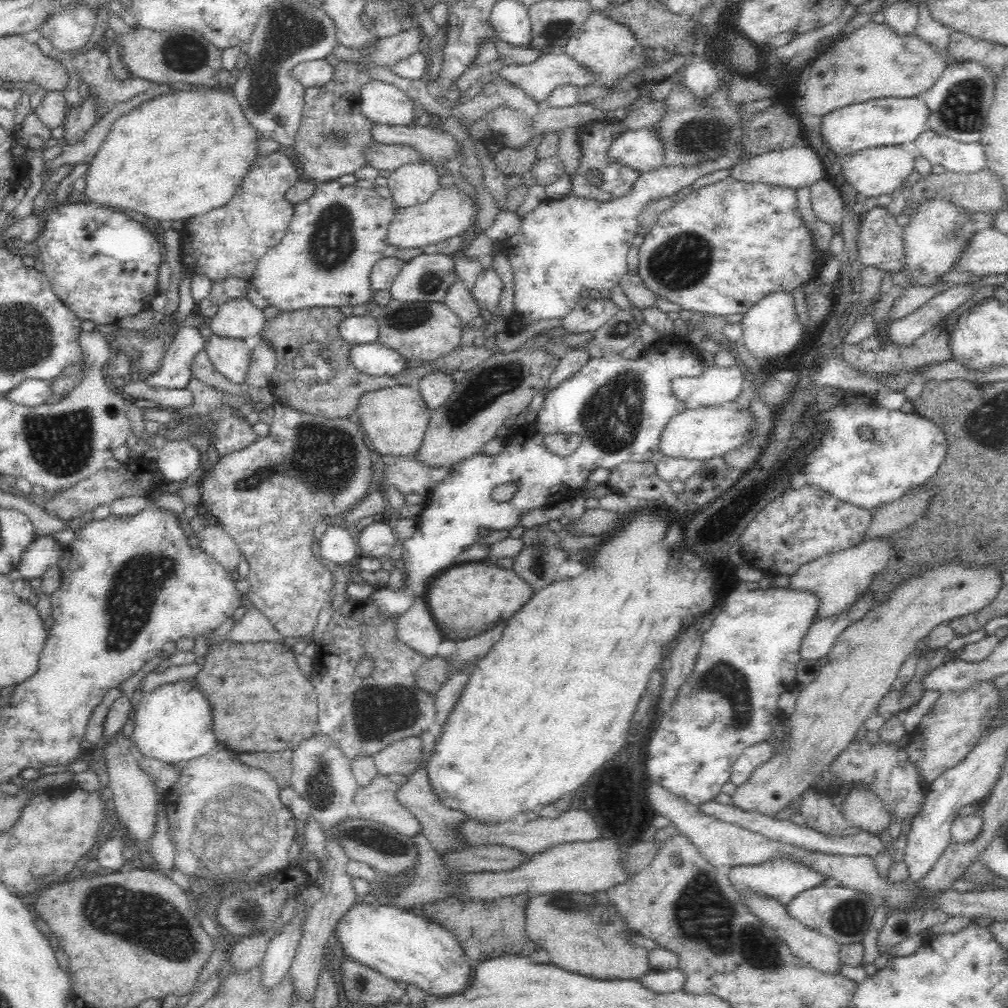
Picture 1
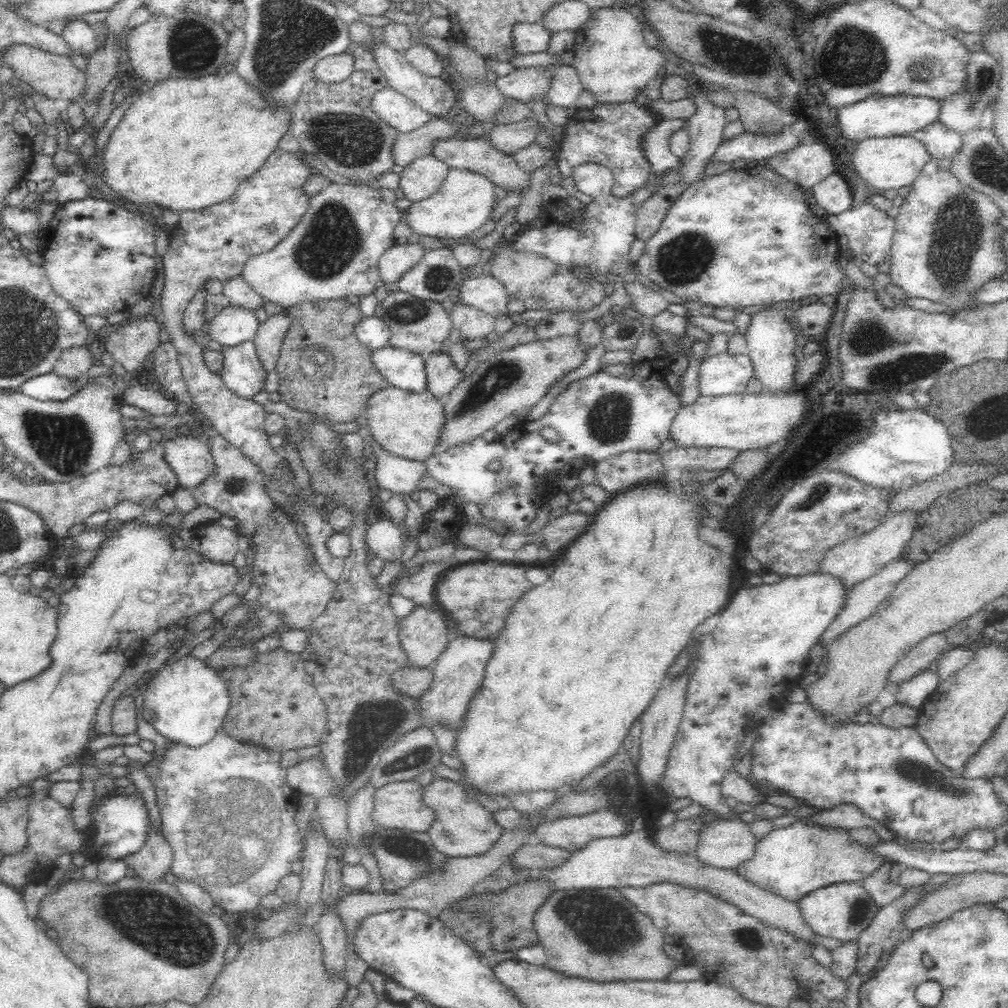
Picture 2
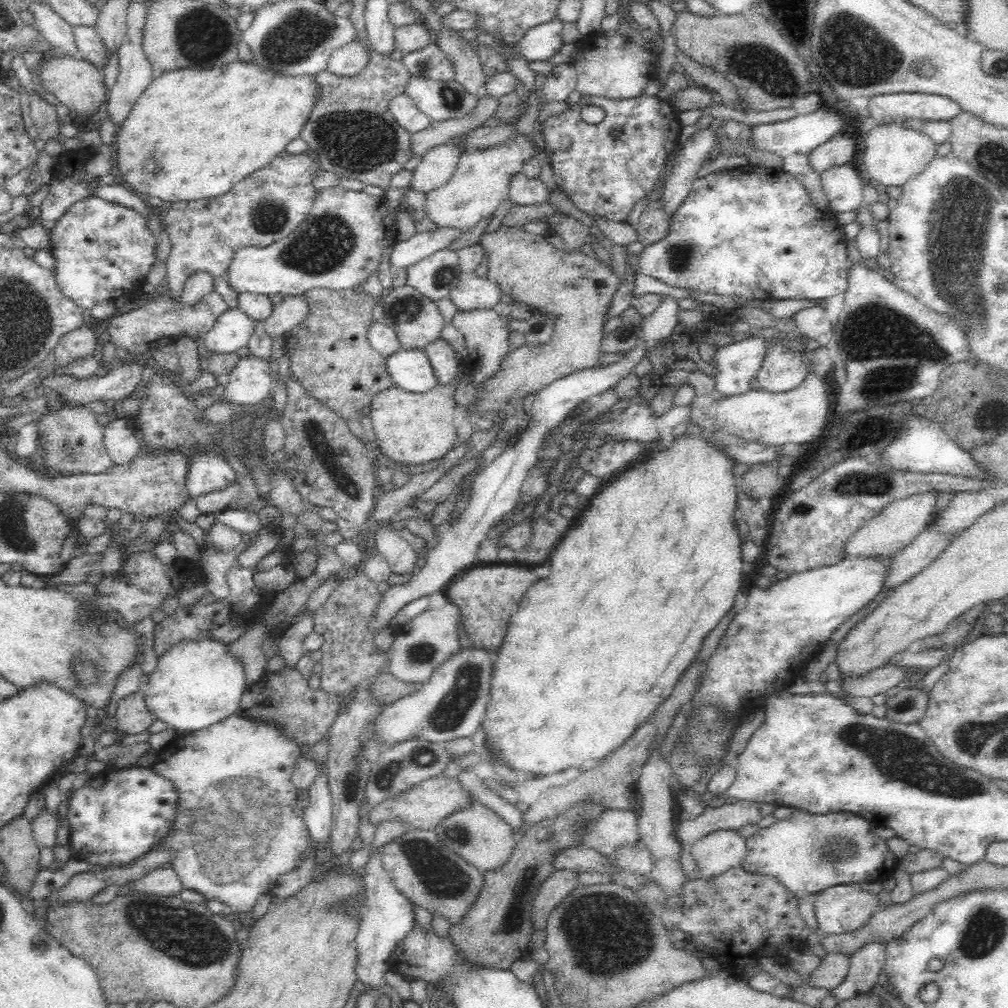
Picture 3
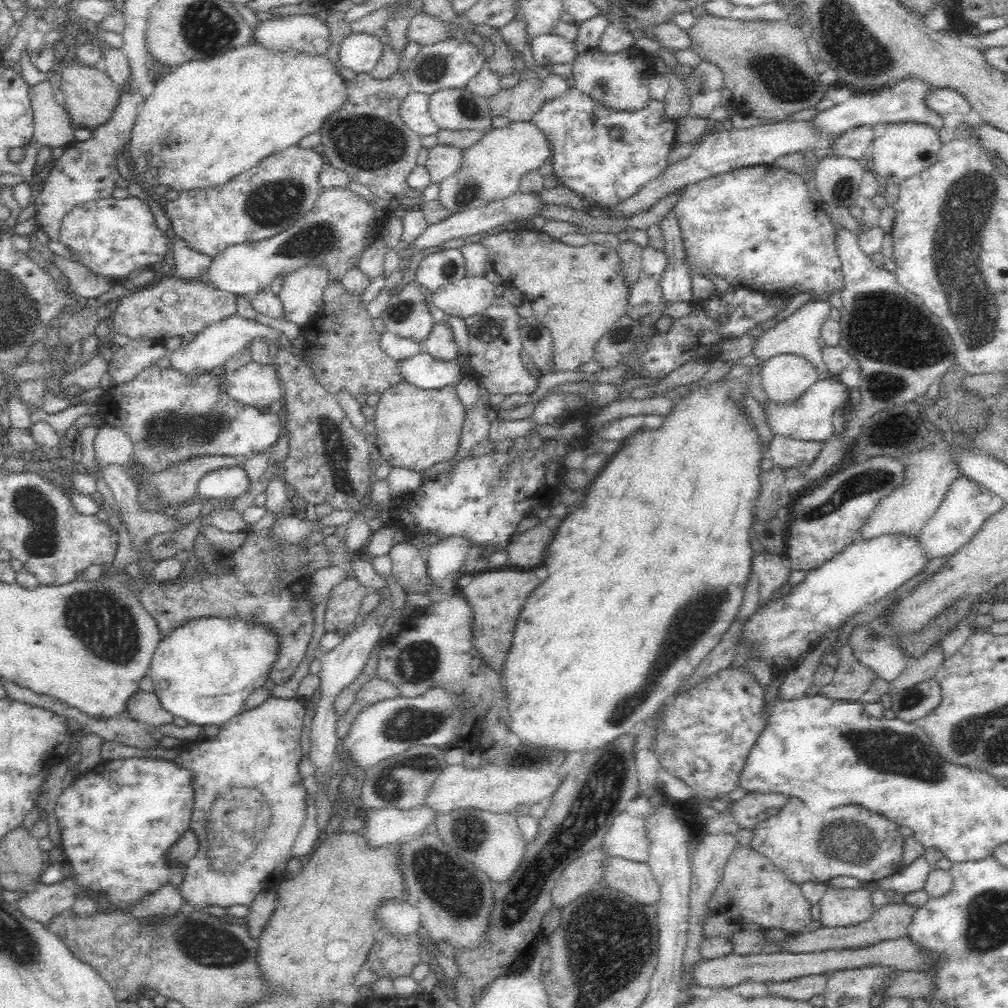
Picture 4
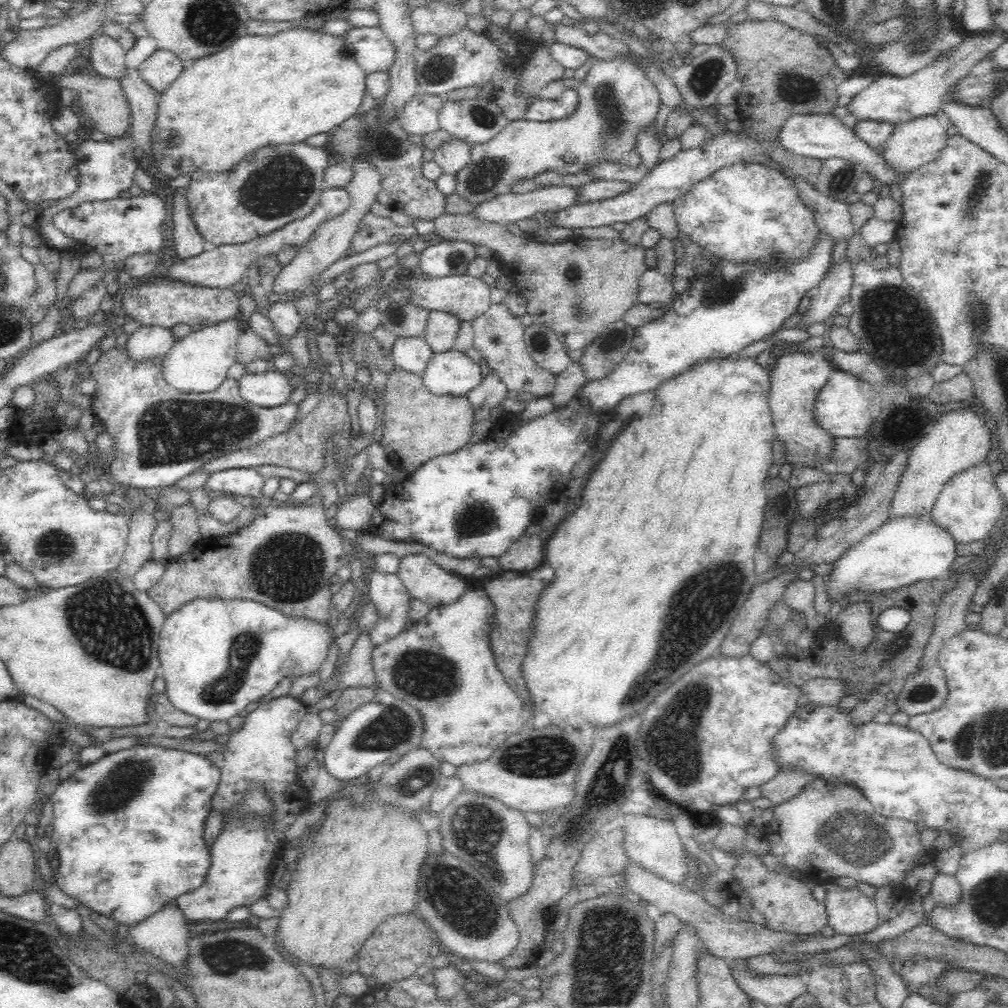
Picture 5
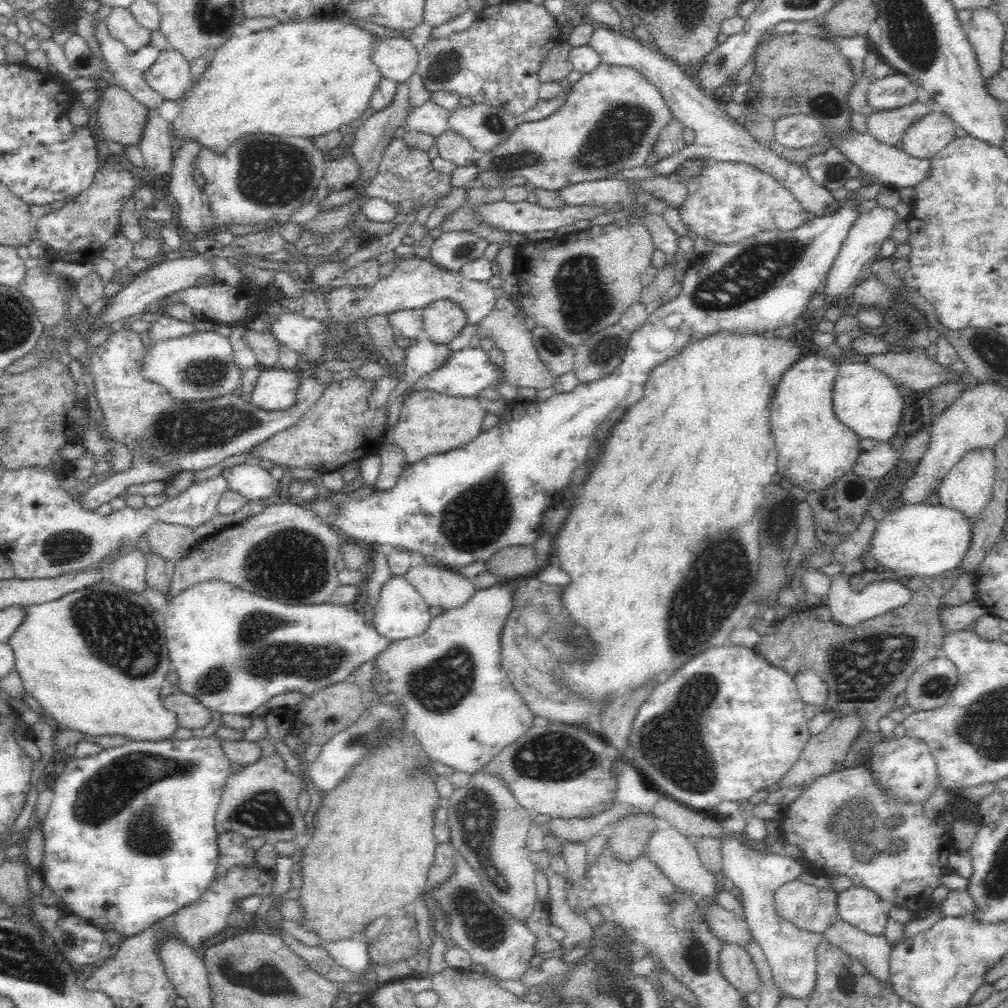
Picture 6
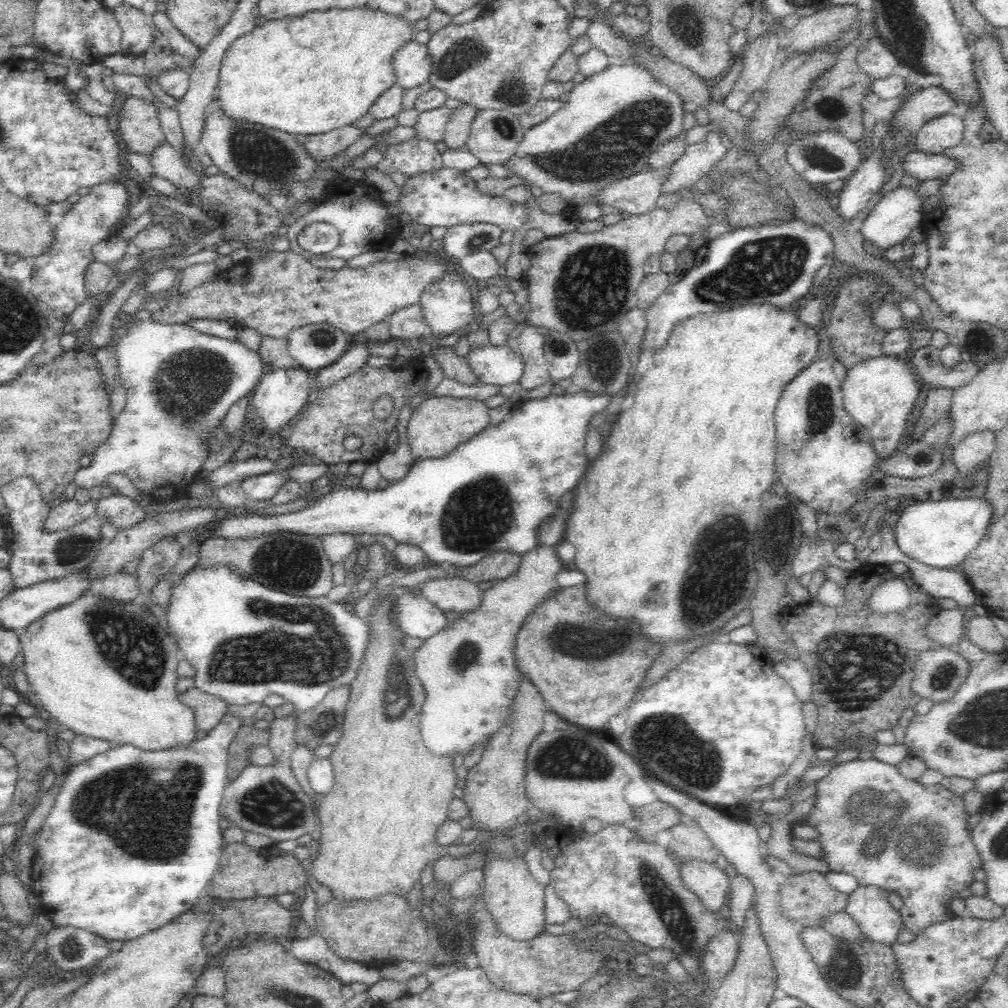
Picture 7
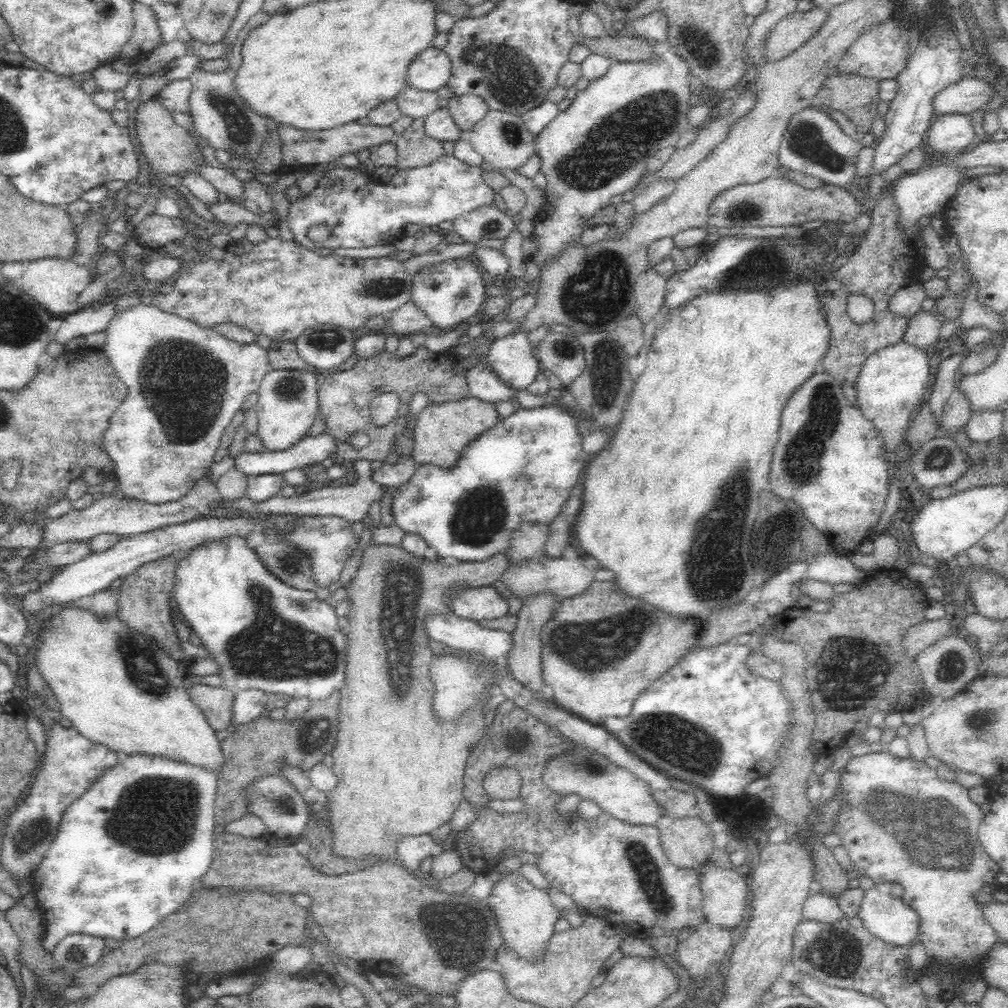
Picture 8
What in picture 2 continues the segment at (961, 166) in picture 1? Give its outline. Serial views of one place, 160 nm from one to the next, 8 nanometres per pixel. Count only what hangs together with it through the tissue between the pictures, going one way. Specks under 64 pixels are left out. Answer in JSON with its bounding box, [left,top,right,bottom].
[913,122,963,163]

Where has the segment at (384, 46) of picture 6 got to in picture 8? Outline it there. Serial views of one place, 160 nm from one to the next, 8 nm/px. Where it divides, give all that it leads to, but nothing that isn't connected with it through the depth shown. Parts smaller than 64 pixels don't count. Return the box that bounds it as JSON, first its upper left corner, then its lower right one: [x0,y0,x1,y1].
[408,46,452,92]

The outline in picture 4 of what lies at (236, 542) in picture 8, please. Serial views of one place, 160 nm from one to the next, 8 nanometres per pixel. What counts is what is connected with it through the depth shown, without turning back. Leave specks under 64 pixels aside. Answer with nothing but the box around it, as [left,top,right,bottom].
[148,617,278,726]

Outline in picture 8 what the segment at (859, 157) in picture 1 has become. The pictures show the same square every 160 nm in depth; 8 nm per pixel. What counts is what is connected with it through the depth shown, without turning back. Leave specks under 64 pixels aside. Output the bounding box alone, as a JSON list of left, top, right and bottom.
[925,114,976,154]

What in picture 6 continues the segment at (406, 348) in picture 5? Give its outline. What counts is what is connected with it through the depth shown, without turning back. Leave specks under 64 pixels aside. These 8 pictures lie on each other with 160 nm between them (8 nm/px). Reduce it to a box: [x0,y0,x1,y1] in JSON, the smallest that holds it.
[398,336,452,391]

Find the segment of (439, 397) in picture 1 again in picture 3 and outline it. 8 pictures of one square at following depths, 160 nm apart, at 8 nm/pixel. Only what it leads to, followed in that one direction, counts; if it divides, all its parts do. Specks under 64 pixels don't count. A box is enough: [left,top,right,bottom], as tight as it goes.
[425,338,460,384]

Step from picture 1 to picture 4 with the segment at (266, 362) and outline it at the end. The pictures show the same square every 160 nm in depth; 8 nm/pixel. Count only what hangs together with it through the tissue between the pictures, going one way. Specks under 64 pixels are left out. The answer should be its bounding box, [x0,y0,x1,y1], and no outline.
[278,264,331,327]

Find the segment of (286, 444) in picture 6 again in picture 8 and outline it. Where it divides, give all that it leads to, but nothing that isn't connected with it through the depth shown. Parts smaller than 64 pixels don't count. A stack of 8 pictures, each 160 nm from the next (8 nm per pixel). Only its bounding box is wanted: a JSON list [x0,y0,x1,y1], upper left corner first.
[318,344,470,461]

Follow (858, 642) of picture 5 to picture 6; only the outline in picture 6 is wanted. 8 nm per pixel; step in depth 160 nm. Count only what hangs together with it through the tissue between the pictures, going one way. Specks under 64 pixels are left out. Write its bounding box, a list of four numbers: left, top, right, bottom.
[825,572,912,627]

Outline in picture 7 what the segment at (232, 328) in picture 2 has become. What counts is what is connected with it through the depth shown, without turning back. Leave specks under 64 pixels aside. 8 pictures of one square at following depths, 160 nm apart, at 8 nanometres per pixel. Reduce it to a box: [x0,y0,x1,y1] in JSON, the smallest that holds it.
[73,317,265,501]

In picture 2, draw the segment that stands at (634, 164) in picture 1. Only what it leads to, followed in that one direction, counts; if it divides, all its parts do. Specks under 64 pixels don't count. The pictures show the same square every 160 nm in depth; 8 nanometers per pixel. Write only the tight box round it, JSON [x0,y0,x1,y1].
[642,119,688,175]

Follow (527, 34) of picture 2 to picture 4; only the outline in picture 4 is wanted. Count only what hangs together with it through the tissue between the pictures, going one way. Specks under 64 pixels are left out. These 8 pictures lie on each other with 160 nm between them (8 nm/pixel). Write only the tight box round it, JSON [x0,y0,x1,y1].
[529,34,580,65]

